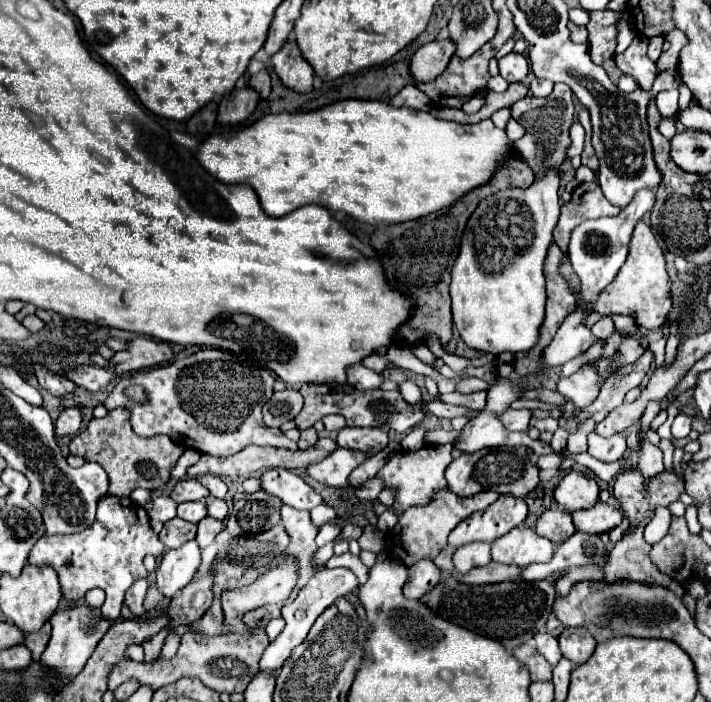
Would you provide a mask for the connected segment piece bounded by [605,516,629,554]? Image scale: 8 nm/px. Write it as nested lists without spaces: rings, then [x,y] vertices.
[[[623,516],[622,523],[609,532],[610,541],[608,542],[608,544],[606,544],[606,547],[605,547],[607,554],[609,554],[610,551],[613,549],[613,547],[615,546],[615,543],[621,539],[621,537],[628,529],[628,527],[629,527],[629,521],[627,519],[627,516]]]

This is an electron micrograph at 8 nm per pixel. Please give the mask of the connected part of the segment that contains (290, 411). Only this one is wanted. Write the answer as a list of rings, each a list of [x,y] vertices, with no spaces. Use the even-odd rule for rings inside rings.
[[[285,388],[283,392],[275,392],[273,398],[263,406],[263,420],[267,426],[279,428],[281,424],[293,420],[301,408],[303,396],[293,388]]]

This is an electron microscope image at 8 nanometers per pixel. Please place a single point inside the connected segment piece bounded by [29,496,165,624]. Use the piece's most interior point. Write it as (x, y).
(109, 555)

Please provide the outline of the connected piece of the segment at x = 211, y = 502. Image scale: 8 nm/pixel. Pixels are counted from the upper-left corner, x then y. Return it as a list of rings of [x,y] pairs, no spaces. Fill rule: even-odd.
[[[207,496],[205,502],[207,502],[209,516],[213,516],[213,518],[217,518],[217,520],[223,520],[223,518],[227,516],[227,504],[225,504],[225,500],[219,500],[219,498],[215,498],[215,496]]]

